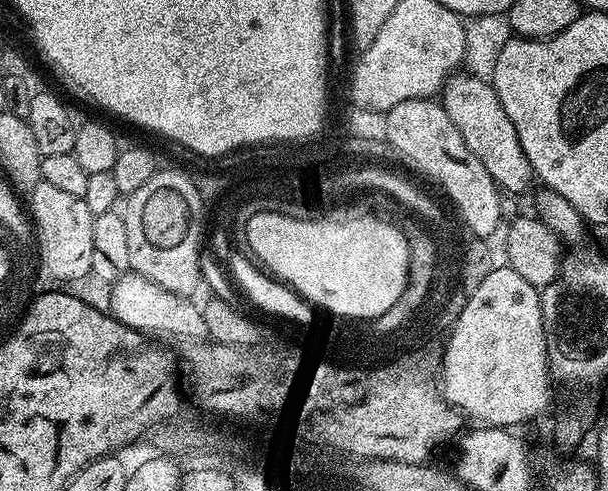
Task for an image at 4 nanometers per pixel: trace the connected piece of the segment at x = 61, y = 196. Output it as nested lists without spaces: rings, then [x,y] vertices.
[[[42,182],[31,192],[33,212],[31,221],[35,227],[36,243],[40,254],[40,265],[44,273],[63,282],[93,274],[93,258],[96,256],[95,241],[92,239],[94,215],[87,208],[84,198],[70,196],[60,188]]]

